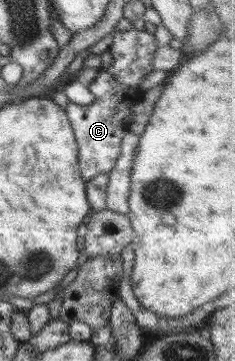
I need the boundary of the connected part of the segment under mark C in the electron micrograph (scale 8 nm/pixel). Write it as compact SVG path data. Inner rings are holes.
M135 28L117 31L113 34L113 43L108 48L113 57L109 68L101 68L91 84L89 92L93 94L93 103L77 106L73 103L65 108L66 115L73 128L77 144L77 160L81 168L81 176L91 180L98 174L108 174L116 165L120 155L120 144L127 132L126 121L132 108L142 100L143 92L139 85L153 71L153 56L157 42L152 30L141 31Z

